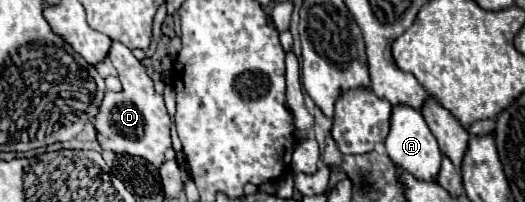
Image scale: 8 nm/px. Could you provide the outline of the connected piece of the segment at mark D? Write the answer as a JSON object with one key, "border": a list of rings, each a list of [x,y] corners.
{"border":[[[118,40],[112,42],[108,58],[118,70],[118,78],[122,82],[122,92],[106,92],[100,104],[100,110],[94,118],[96,142],[102,150],[112,150],[118,154],[140,156],[154,166],[164,162],[164,152],[170,148],[170,116],[164,108],[162,96],[154,90],[150,76],[146,74],[140,60],[134,58],[132,50]]]}

